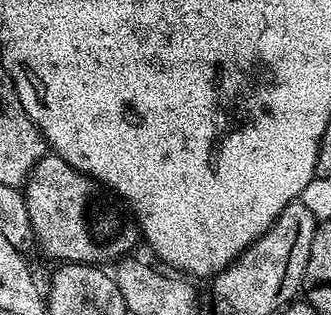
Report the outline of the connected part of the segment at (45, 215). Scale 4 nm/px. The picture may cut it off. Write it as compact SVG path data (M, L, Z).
M44 155L31 169L25 184L21 189L34 240L51 257L56 257L56 262L75 262L77 264L89 264L106 266L114 263L130 254L135 244L140 244L141 234L139 226L135 224L130 212L99 181L94 181L87 173L77 171L65 159L54 155Z

